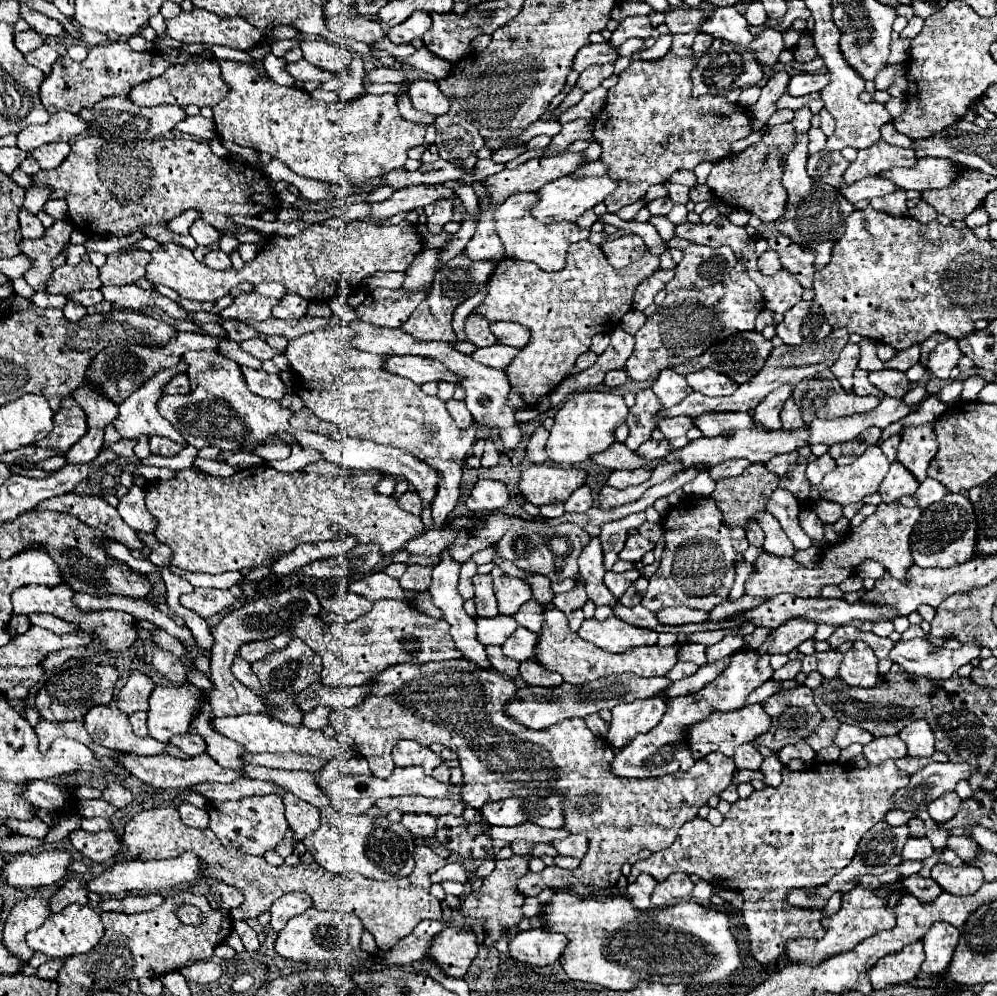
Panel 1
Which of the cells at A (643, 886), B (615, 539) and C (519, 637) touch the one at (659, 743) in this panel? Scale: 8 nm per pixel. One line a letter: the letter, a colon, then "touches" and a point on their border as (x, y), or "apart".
A: apart
B: apart
C: apart

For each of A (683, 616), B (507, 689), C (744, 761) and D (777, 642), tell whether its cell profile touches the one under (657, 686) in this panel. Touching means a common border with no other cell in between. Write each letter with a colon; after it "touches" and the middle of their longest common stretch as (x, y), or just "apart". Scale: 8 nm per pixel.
A: apart
B: touches (528, 726)
C: apart
D: apart

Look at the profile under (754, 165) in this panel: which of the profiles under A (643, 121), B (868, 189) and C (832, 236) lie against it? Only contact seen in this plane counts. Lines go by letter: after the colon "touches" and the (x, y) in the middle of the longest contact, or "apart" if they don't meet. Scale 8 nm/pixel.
A: touches (721, 158)
B: apart
C: touches (781, 179)

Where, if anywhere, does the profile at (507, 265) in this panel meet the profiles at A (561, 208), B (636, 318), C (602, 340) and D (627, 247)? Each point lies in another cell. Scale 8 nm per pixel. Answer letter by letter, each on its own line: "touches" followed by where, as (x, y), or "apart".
A: apart
B: touches (623, 316)
C: touches (595, 335)
D: touches (618, 267)

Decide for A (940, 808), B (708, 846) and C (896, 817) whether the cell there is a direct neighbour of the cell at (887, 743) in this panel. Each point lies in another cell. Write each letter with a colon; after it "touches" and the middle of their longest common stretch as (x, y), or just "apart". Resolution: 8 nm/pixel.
A: apart
B: touches (881, 762)
C: apart

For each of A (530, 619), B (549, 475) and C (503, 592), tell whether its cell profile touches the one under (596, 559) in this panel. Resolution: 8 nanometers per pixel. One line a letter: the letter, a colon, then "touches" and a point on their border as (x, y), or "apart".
A: apart
B: apart
C: apart

